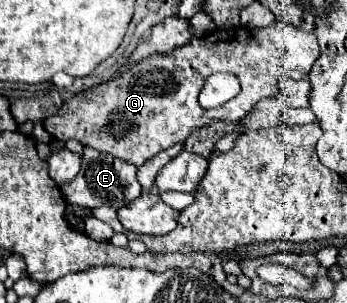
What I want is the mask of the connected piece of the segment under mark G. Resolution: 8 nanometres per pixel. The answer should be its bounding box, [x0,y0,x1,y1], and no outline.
[44,21,320,167]

